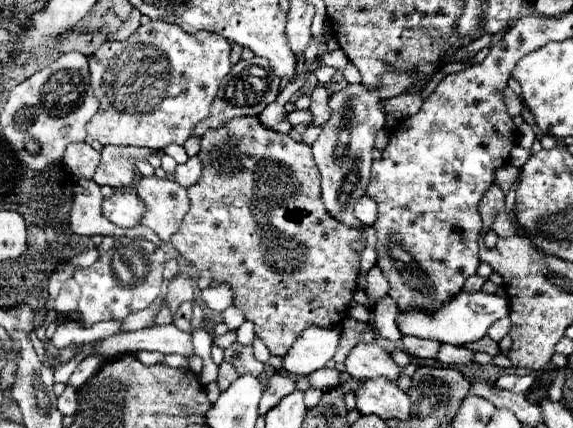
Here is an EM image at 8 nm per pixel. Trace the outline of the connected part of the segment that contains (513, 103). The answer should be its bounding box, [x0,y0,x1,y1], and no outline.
[504,87,522,115]

